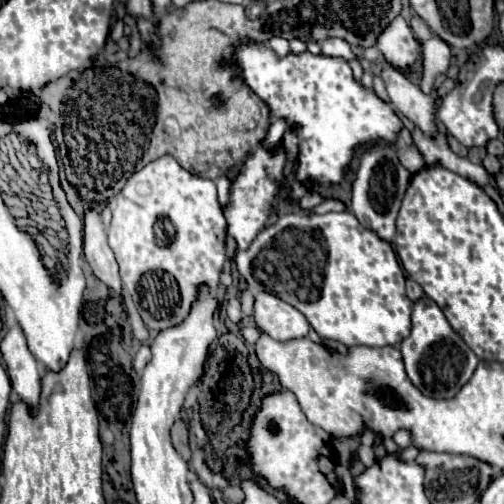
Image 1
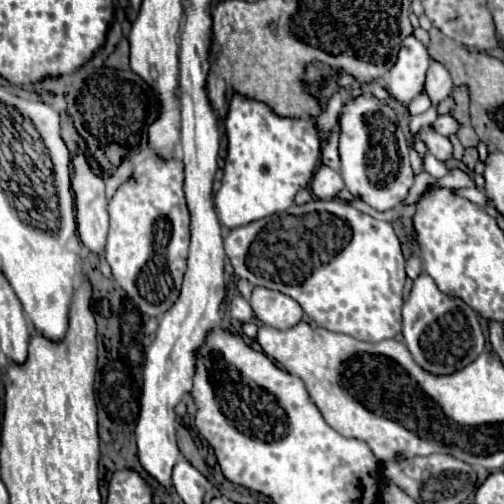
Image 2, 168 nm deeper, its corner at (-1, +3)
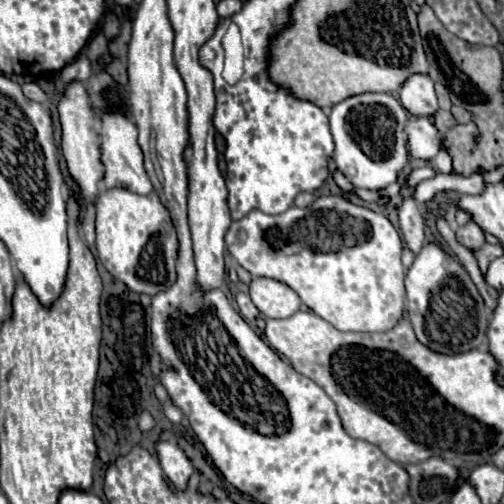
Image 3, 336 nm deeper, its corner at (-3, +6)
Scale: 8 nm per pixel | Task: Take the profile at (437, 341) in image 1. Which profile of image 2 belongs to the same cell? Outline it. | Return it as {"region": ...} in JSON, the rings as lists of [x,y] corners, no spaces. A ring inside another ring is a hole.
{"region":[[[424,272],[412,284],[410,298],[404,304],[404,308],[402,308],[402,318],[404,318],[402,334],[404,334],[404,342],[406,342],[412,358],[424,370],[428,370],[432,374],[452,374],[454,370],[460,370],[460,368],[468,366],[470,362],[474,362],[476,356],[480,352],[484,352],[486,338],[482,334],[482,328],[480,328],[480,322],[478,322],[478,314],[468,304],[464,304],[462,300],[458,300],[458,298],[452,300],[448,294],[440,292],[438,286],[434,284],[434,280],[428,274],[424,274]]]}

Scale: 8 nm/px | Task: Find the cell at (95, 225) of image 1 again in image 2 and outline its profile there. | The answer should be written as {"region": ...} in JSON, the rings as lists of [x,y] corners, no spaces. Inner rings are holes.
{"region":[[[78,146],[74,156],[72,156],[72,194],[74,194],[74,204],[76,204],[76,226],[78,234],[84,242],[86,248],[94,250],[96,254],[104,252],[106,244],[106,234],[108,234],[108,212],[106,212],[106,196],[104,196],[104,178],[98,170],[92,168],[88,162],[84,150]]]}

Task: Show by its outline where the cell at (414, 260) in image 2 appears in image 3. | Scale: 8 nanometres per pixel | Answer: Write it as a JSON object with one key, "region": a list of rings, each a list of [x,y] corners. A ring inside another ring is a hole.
{"region":[[[404,199],[398,213],[398,221],[400,221],[400,229],[406,245],[412,249],[412,253],[420,253],[426,235],[424,235],[424,219],[414,199]]]}

